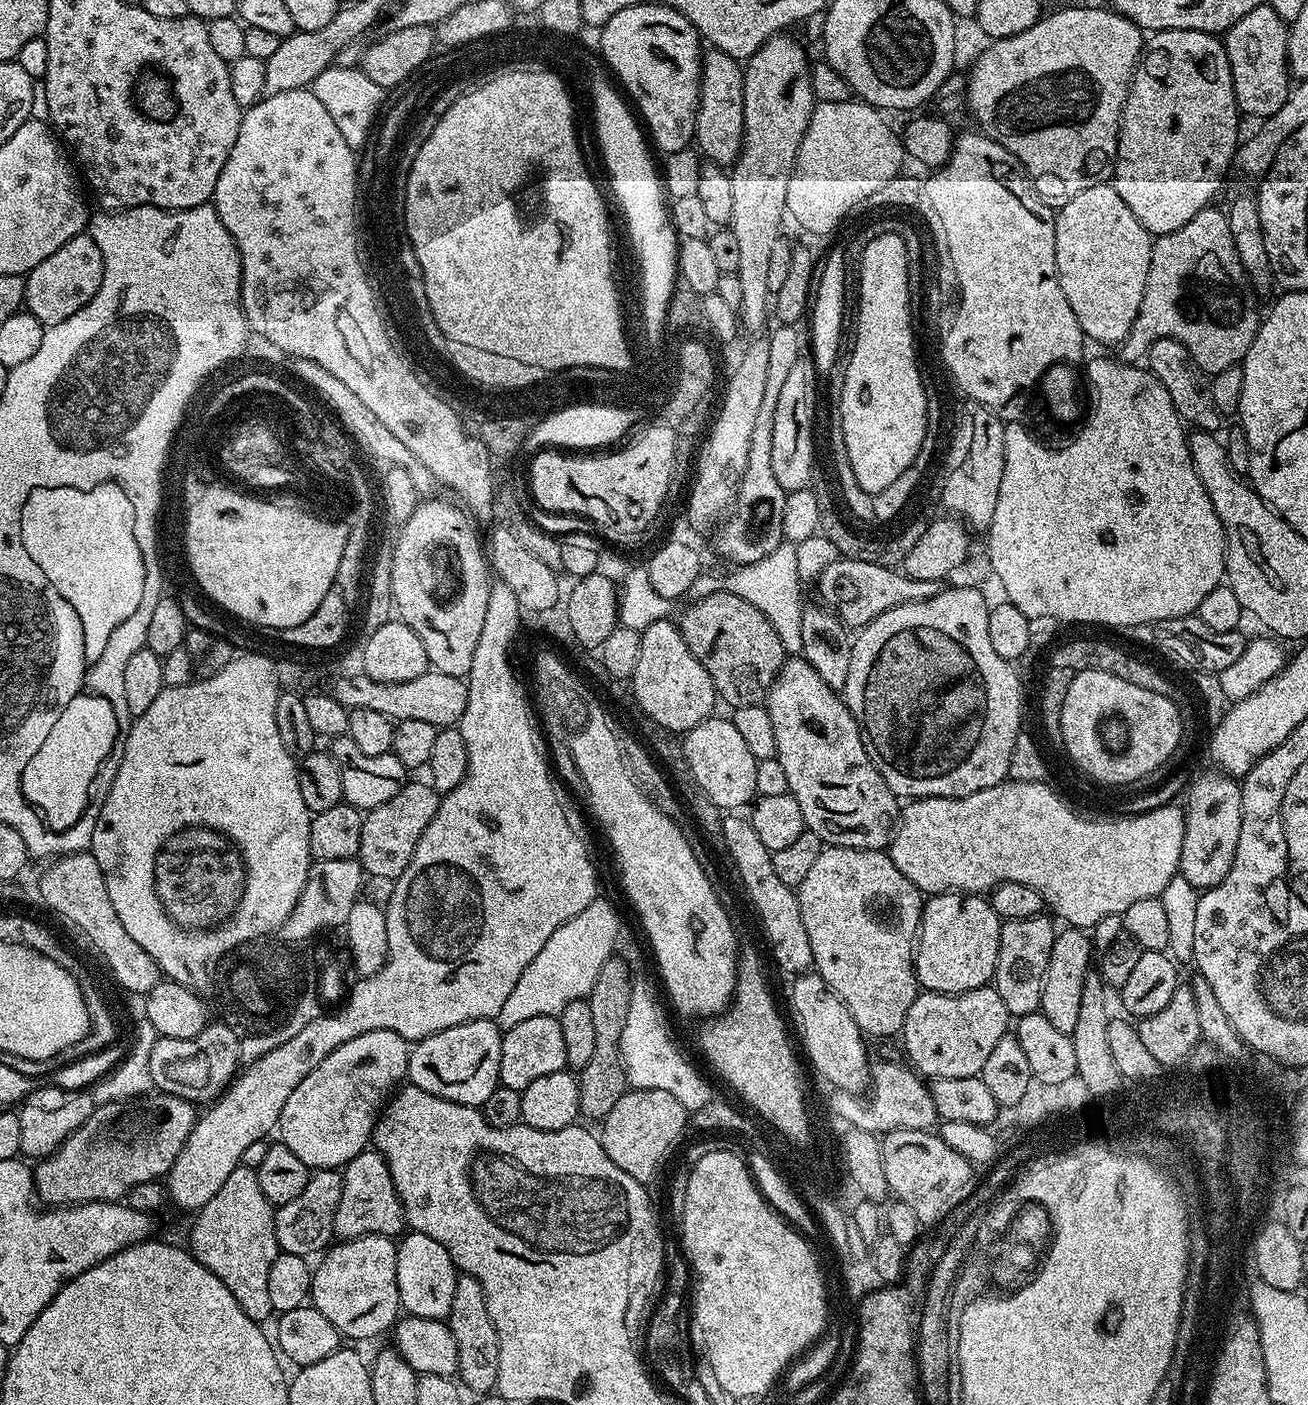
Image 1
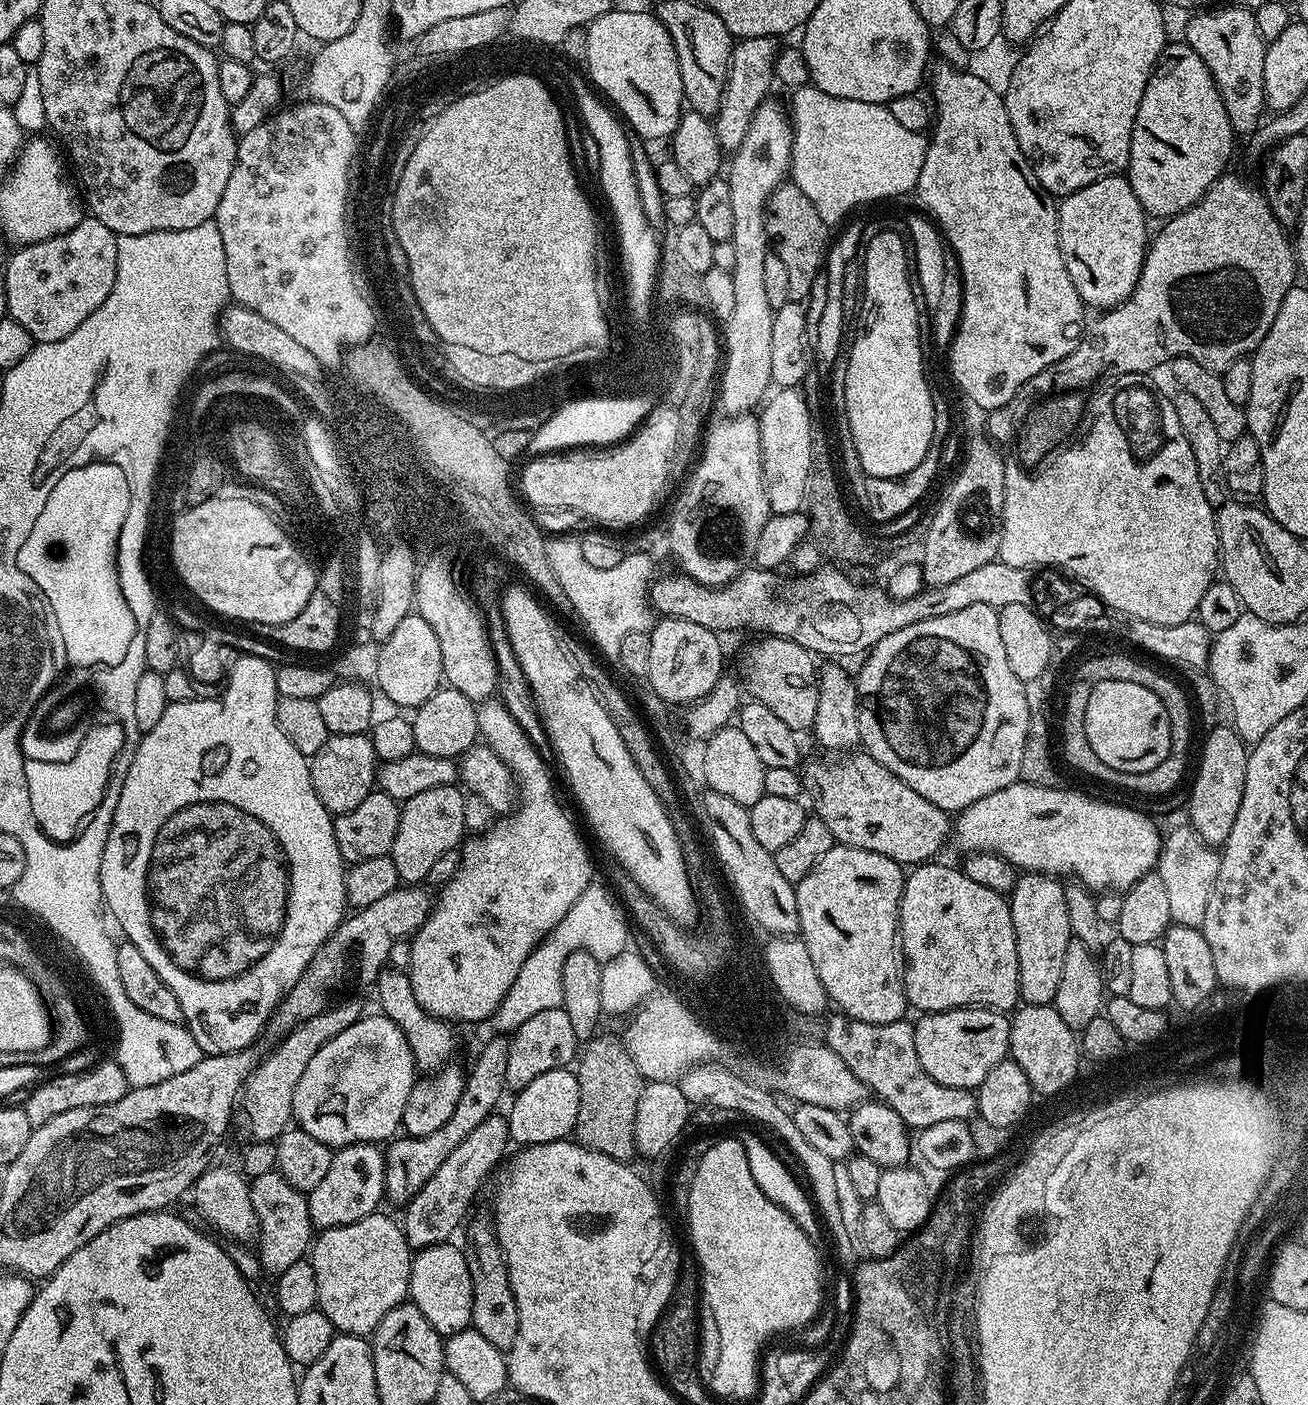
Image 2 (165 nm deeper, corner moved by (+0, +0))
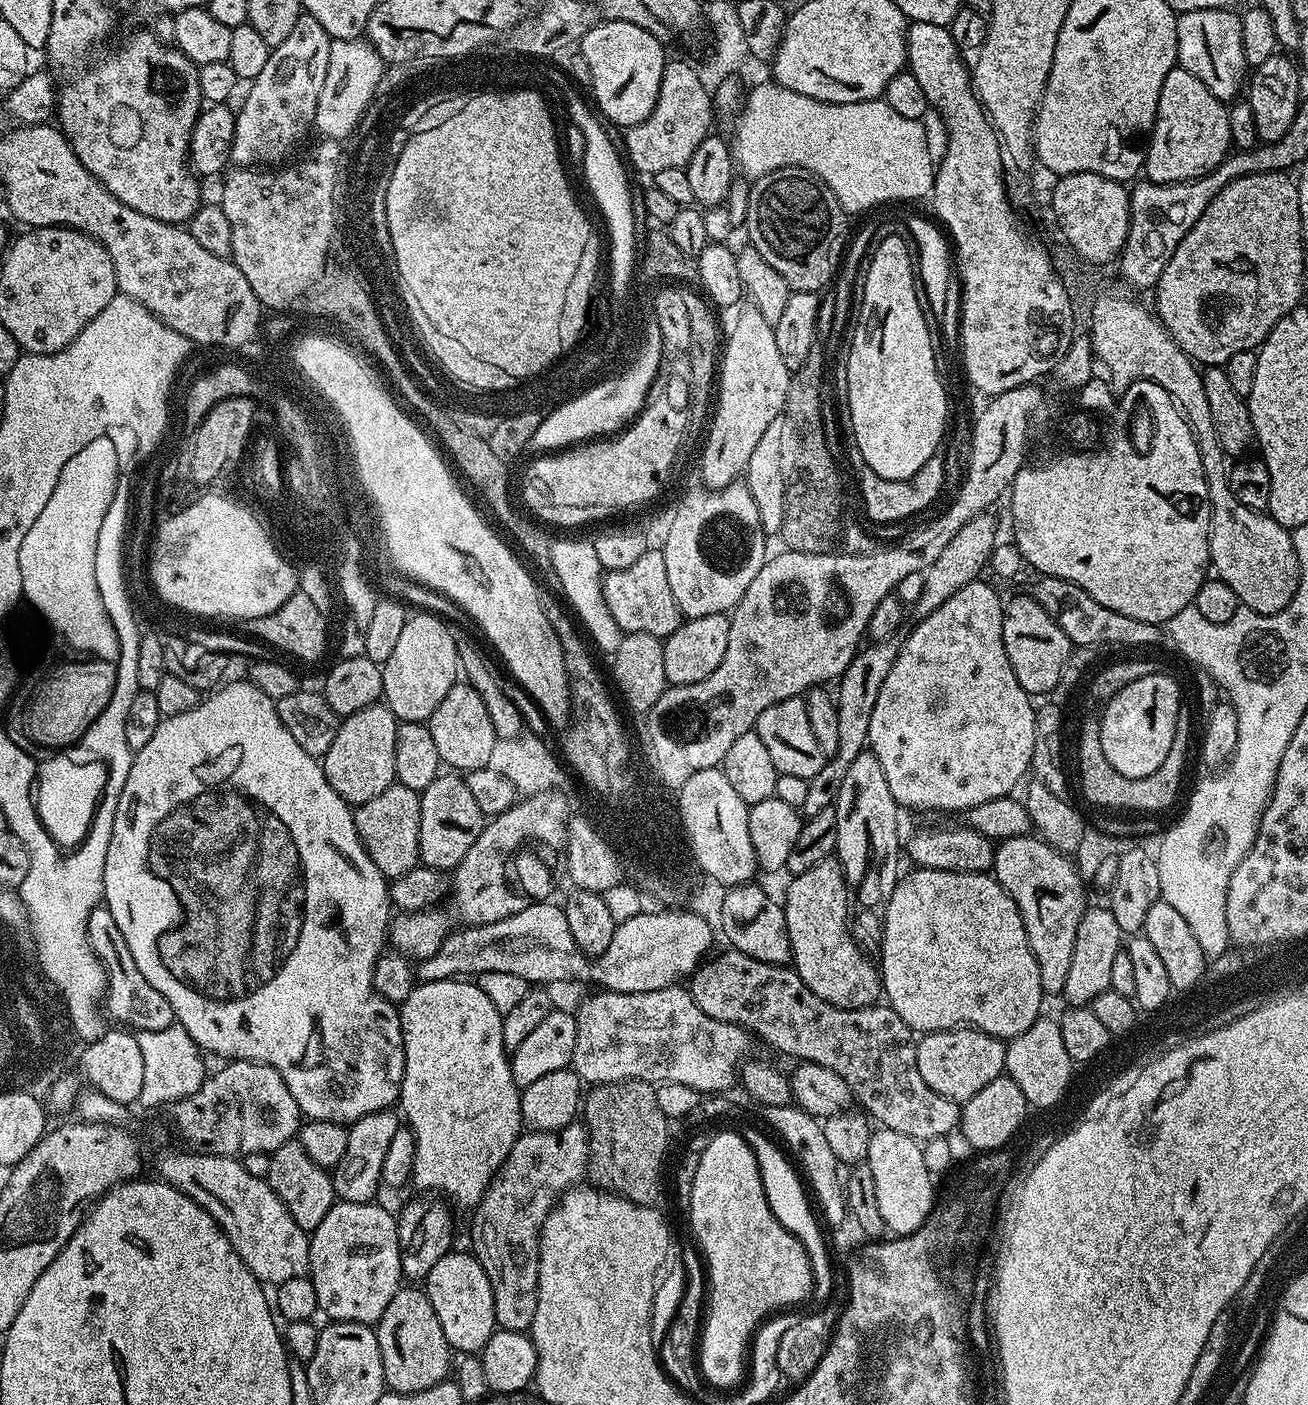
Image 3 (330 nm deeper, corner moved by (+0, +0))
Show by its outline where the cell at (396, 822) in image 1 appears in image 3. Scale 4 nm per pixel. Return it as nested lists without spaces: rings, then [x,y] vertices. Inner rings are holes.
[[[441,774],[420,793],[420,825],[418,846],[420,864],[425,868],[452,870],[462,862],[466,850],[478,842],[486,817],[470,790],[467,779],[460,774]]]

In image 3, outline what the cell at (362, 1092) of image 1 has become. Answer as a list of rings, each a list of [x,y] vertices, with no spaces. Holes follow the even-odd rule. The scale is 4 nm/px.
[[[247,679],[244,680],[236,680],[233,684],[226,685],[227,683],[225,683],[223,686],[217,687],[209,695],[213,695],[209,700],[208,697],[201,699],[200,704],[194,706],[194,710],[186,710],[186,714],[161,719],[158,730],[154,730],[150,742],[146,742],[146,746],[135,749],[130,774],[126,774],[126,786],[122,786],[122,794],[118,798],[114,826],[110,834],[110,846],[106,850],[102,900],[110,910],[110,914],[114,914],[114,922],[118,922],[118,930],[122,930],[122,938],[126,938],[126,946],[130,946],[130,954],[134,954],[134,962],[138,962],[138,970],[142,970],[142,978],[146,978],[146,982],[150,982],[150,986],[154,986],[154,990],[158,990],[158,994],[162,994],[162,998],[166,998],[166,1002],[170,1002],[176,1015],[176,1023],[188,1031],[192,1041],[201,1050],[205,1053],[213,1052],[216,1056],[228,1056],[224,1058],[229,1061],[255,1060],[261,1064],[270,1065],[274,1070],[278,1070],[278,1074],[282,1074],[290,1094],[294,1094],[294,1102],[298,1102],[301,1113],[307,1119],[329,1120],[348,1126],[353,1120],[362,1118],[366,1114],[391,1109],[400,1099],[400,1087],[404,1077],[404,1035],[400,1029],[400,1014],[397,1005],[390,1003],[386,998],[382,998],[382,994],[376,992],[372,981],[374,966],[386,948],[388,926],[394,919],[392,899],[388,893],[389,881],[382,874],[382,870],[378,870],[378,866],[374,866],[370,854],[366,854],[366,850],[358,838],[358,830],[354,826],[353,809],[337,794],[334,786],[330,786],[321,761],[315,756],[306,754],[306,750],[302,750],[302,746],[298,746],[298,742],[294,742],[294,738],[290,738],[290,730],[286,730],[286,726],[282,726],[282,718],[278,718],[272,699],[266,694],[262,694],[262,690],[258,690],[256,684]]]

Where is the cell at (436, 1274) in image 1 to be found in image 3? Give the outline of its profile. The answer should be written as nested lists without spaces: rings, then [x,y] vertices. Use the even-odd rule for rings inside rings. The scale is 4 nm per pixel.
[[[453,1250],[438,1258],[428,1277],[423,1280],[424,1293],[430,1298],[430,1306],[434,1306],[434,1314],[438,1314],[438,1322],[442,1322],[442,1334],[446,1334],[449,1349],[460,1354],[479,1354],[483,1352],[486,1342],[498,1330],[494,1314],[494,1294],[490,1290],[490,1278],[486,1278],[486,1270],[476,1260],[471,1251]]]

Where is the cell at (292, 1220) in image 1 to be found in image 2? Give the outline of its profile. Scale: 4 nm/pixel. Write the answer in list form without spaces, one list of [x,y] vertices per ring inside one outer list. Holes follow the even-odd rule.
[[[348,1144],[344,1148],[335,1149],[332,1153],[330,1162],[330,1171],[327,1172],[326,1178],[314,1186],[314,1190],[307,1193],[308,1209],[312,1219],[312,1227],[316,1230],[333,1228],[334,1226],[346,1226],[350,1222],[358,1222],[362,1218],[373,1215],[376,1208],[385,1199],[384,1183],[386,1182],[386,1162],[384,1153],[375,1144]]]

